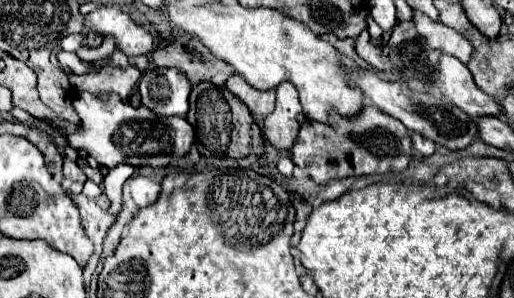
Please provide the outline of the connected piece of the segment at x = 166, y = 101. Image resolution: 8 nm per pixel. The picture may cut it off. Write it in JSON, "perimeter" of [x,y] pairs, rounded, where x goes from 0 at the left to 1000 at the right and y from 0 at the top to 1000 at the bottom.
{"perimeter":[[[294,221],[270,268],[278,356],[309,389],[360,389],[368,376],[372,275],[344,228]]]}

